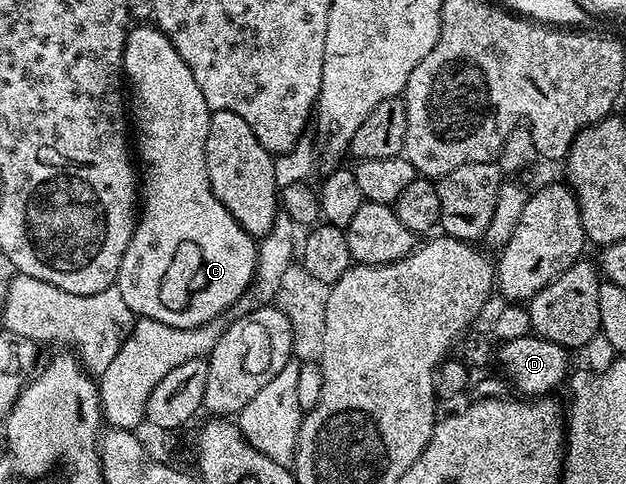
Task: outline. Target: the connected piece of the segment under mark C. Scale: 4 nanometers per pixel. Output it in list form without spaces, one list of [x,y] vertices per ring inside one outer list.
[[[141,25],[128,30],[123,52],[123,76],[129,86],[129,117],[133,122],[133,149],[141,170],[141,208],[135,234],[125,247],[117,286],[126,306],[136,318],[157,319],[171,327],[201,327],[206,321],[222,317],[244,293],[255,274],[257,241],[250,237],[225,211],[213,195],[205,167],[205,139],[213,110],[205,103],[193,71],[181,59],[169,38],[156,26]]]

